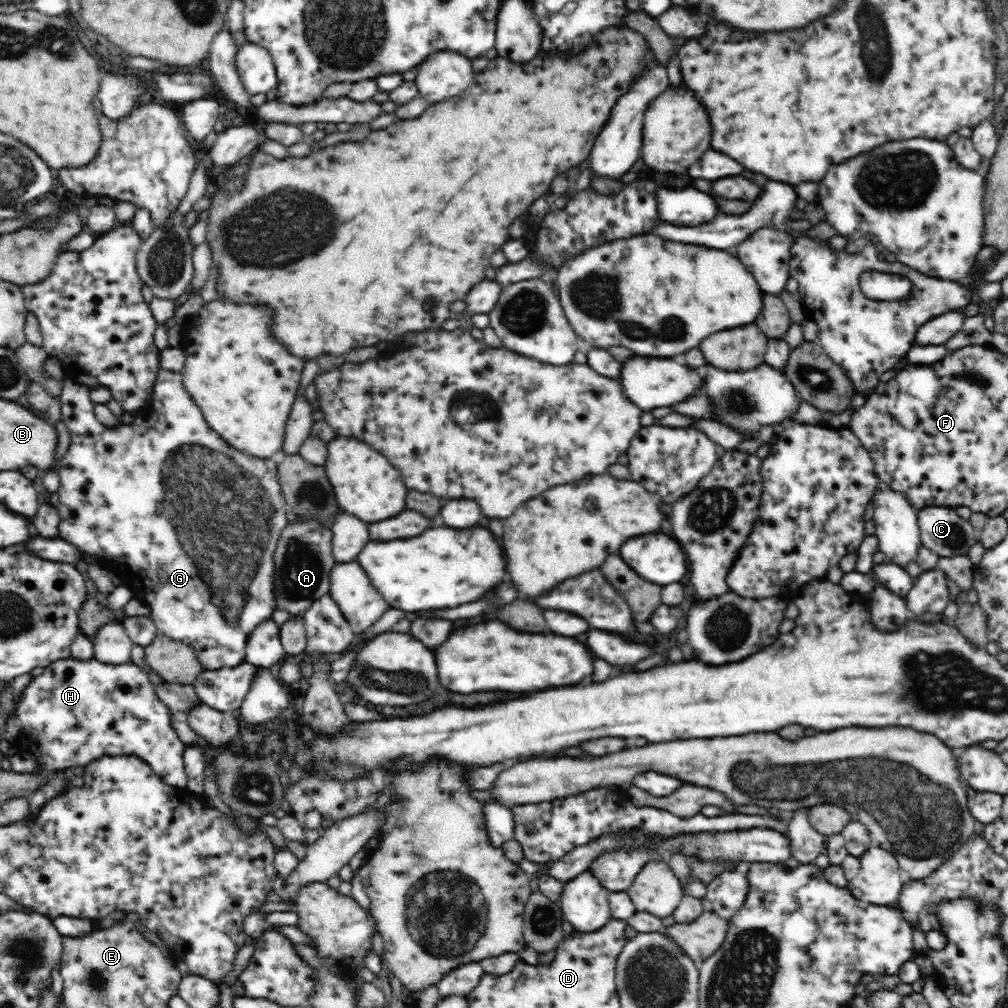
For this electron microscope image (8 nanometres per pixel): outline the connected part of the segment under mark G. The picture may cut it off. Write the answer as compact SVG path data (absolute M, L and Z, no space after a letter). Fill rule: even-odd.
M160 369L156 382L153 386L153 393L148 398L150 400L150 406L146 406L146 414L144 414L144 418L140 416L140 418L136 418L134 420L134 424L132 426L128 426L128 424L116 424L114 428L106 428L106 425L102 424L100 421L96 419L96 415L94 413L94 404L92 403L89 389L84 385L78 385L74 383L72 380L68 378L63 379L63 388L62 393L60 394L60 403L62 403L62 421L66 425L68 429L68 433L70 433L70 445L61 459L60 463L60 486L57 490L59 504L56 506L60 522L59 522L59 530L58 530L58 539L62 539L67 541L73 546L80 548L82 552L86 552L86 554L90 554L90 556L96 556L98 560L102 560L102 562L110 562L116 570L118 570L118 574L120 574L121 582L129 587L130 590L138 590L138 592L134 592L134 597L141 600L148 608L150 608L151 619L155 622L155 625L158 626L158 630L162 630L166 636L169 636L170 639L174 639L184 643L188 646L191 646L200 661L203 669L206 671L218 671L224 668L233 668L239 666L245 662L245 644L248 640L248 636L251 635L252 628L258 627L260 623L264 623L264 620L270 620L272 614L276 610L276 598L274 596L274 582L272 582L275 572L275 564L274 564L274 552L276 550L276 546L278 544L280 535L282 530L288 526L288 517L289 512L284 502L284 497L282 496L281 484L279 483L279 479L277 478L277 464L273 462L271 459L258 459L254 456L244 456L244 452L240 452L240 450L236 450L236 448L232 446L228 446L228 443L225 442L222 437L217 435L215 431L209 428L208 423L204 419L200 408L192 401L192 397L189 396L189 393L186 391L183 376L180 372L170 372L168 370Z

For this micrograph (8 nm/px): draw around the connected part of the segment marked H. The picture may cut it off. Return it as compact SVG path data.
M73 657L52 661L52 664L44 668L44 672L42 672L40 676L33 678L23 690L20 700L18 701L18 708L16 708L16 716L18 716L18 720L20 720L20 726L22 726L24 734L34 742L34 750L32 750L32 752L36 754L36 758L40 758L40 762L42 762L40 766L42 766L44 772L50 772L50 770L64 770L64 768L71 769L74 768L74 766L78 766L78 764L86 766L92 761L100 759L102 756L136 755L139 756L140 759L144 759L167 785L186 789L188 779L183 763L184 742L180 740L178 733L170 727L171 713L171 710L166 707L166 705L162 704L160 699L158 699L158 695L154 693L152 683L150 683L148 679L146 670L142 670L140 666L136 666L132 662L121 665L111 665L102 663L102 661L96 659L76 660Z

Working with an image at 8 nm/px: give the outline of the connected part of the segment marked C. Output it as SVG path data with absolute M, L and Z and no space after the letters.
M928 505L927 507L920 508L917 511L917 519L921 533L921 543L930 548L933 552L936 552L939 557L955 557L964 556L972 548L972 545L978 544L979 536L975 528L972 527L970 521L966 521L956 513L956 510L942 507L942 505Z

